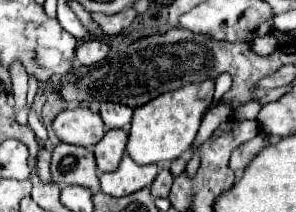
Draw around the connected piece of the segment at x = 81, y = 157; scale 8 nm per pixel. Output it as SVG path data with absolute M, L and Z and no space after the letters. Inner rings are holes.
M57 144L51 160L51 176L57 184L77 184L85 186L91 192L99 190L97 164L93 150L73 144Z

